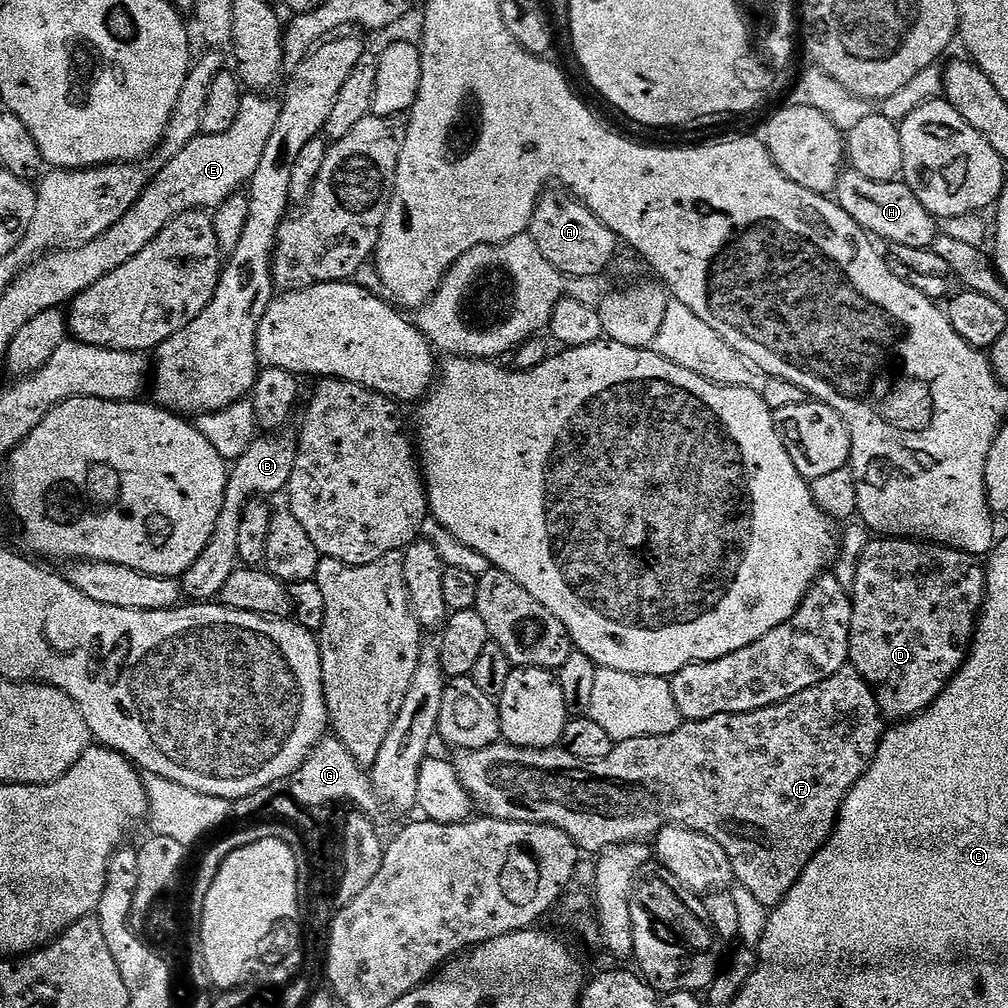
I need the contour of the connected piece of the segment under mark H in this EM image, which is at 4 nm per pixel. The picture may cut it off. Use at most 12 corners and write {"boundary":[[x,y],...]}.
{"boundary":[[840,173],[834,199],[889,245],[930,248],[938,220],[903,182]]}

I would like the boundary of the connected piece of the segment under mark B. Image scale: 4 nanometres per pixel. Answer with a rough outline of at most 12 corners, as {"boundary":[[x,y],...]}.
{"boundary":[[264,434],[231,461],[214,534],[182,577],[212,602],[238,567],[244,507],[283,493],[296,440]]}

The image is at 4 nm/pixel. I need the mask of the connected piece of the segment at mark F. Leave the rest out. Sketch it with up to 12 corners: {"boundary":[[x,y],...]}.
{"boundary":[[856,668],[621,740],[457,751],[491,819],[581,853],[669,824],[771,910],[885,731]]}

